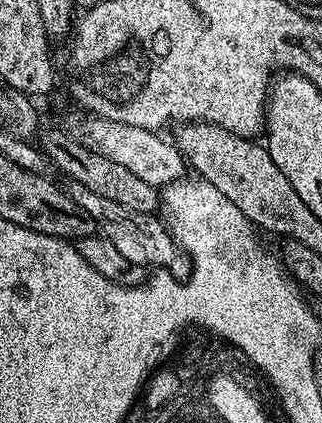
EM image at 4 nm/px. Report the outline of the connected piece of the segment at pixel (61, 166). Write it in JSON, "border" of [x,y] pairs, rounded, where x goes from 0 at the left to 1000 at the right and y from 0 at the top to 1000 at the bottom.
{"border":[[[134,305],[124,317],[124,352],[155,376],[165,400],[196,402],[217,430],[245,430],[273,444],[273,454],[298,454],[298,463],[323,463],[323,473],[348,473],[382,492],[410,492],[410,501],[447,501],[478,506],[497,487],[494,442],[457,435],[435,426],[435,416],[416,414],[401,397],[360,388],[360,378],[335,378],[335,369],[311,369],[311,359],[286,359],[286,350],[261,350],[208,317],[202,305]]]}

